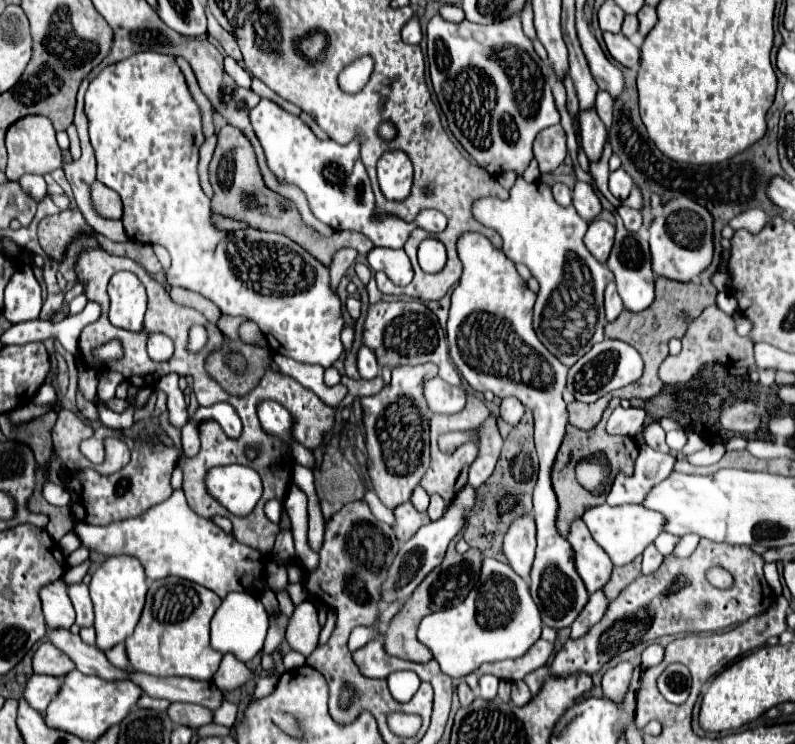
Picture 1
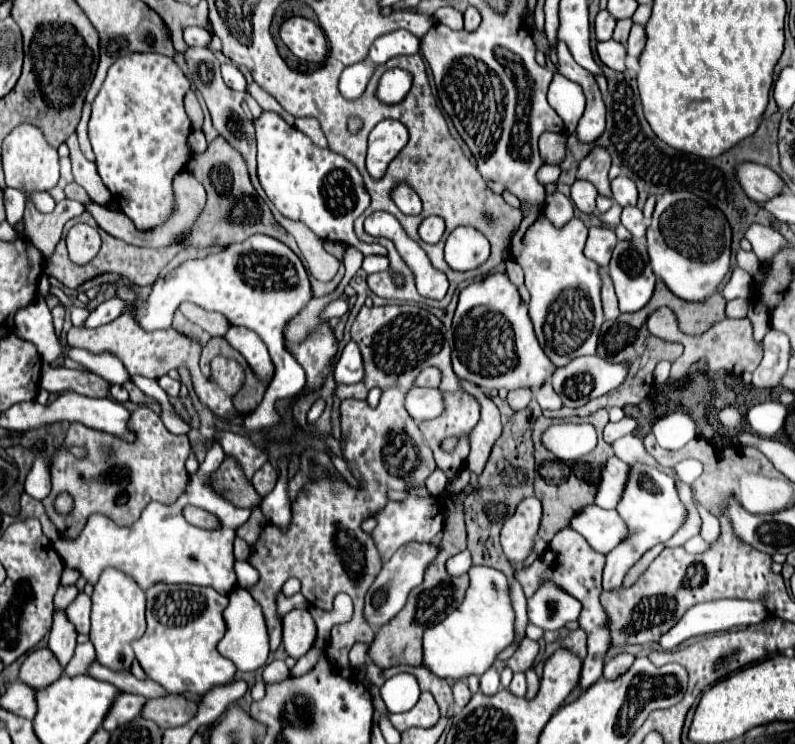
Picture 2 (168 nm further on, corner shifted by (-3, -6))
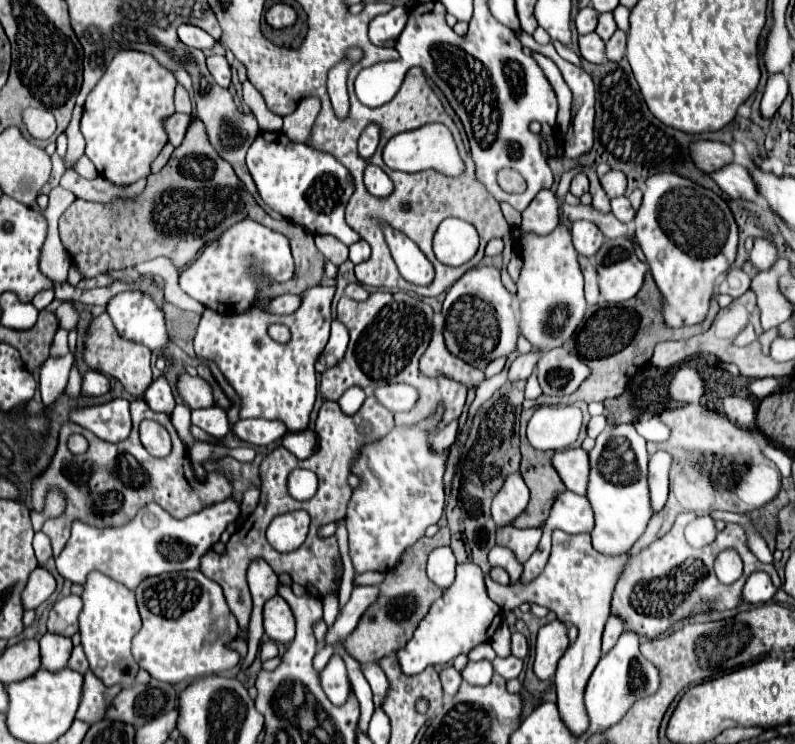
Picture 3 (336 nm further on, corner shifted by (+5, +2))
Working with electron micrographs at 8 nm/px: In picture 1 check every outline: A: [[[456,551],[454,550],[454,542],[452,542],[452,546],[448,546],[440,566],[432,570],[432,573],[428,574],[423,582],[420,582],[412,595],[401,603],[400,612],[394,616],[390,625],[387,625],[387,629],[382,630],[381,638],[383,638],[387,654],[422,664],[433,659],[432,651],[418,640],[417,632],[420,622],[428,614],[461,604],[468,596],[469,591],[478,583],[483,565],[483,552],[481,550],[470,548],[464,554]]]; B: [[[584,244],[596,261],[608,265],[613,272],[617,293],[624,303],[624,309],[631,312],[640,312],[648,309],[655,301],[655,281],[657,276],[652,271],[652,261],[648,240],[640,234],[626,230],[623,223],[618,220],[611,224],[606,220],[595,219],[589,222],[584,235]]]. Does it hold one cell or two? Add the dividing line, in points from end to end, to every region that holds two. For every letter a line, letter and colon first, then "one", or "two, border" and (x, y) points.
A: one
B: two, border (615, 224), (614, 241), (606, 262)

